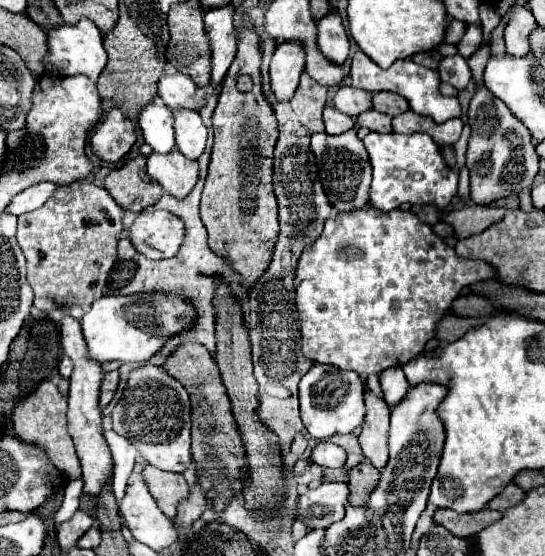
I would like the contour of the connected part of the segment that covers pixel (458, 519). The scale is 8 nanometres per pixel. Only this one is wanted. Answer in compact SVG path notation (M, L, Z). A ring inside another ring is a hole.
M437 509L433 519L435 523L449 529L455 537L475 537L477 531L483 531L485 527L489 527L489 523L495 523L497 519L501 519L501 515L503 513L491 511L491 509L467 513L467 515L459 515L451 509Z

